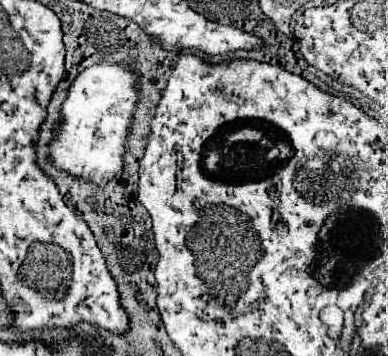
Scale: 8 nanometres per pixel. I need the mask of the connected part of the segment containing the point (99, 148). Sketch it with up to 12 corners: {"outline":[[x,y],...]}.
{"outline":[[98,63],[70,85],[54,165],[120,173],[138,75]]}

